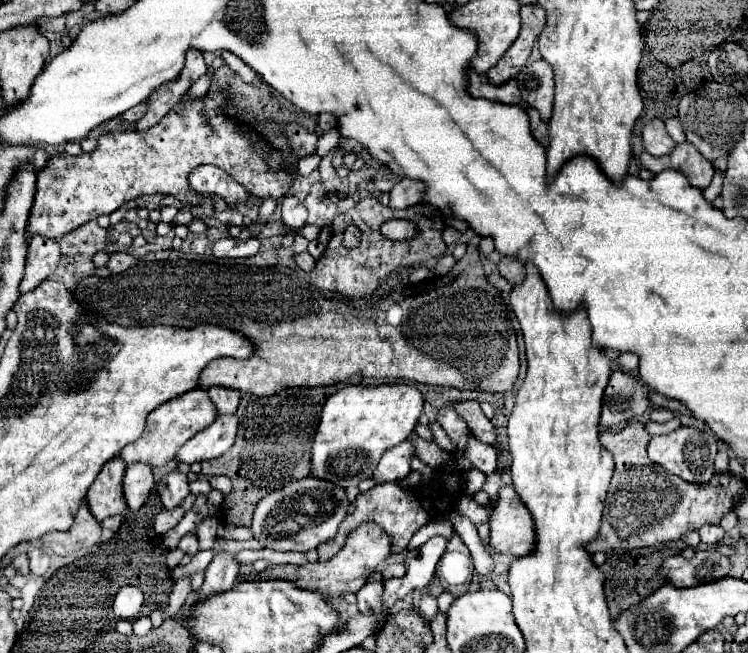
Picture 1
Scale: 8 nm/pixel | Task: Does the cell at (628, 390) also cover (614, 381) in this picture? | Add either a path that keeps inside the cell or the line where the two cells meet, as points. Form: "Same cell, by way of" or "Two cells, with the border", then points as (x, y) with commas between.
Same cell, by way of (621, 386)

